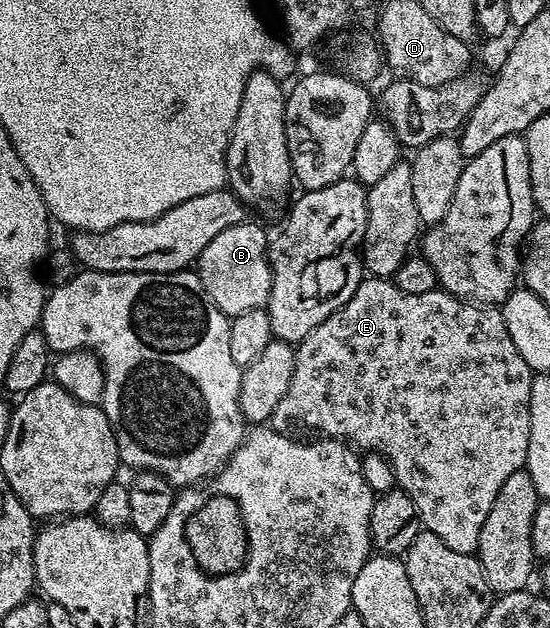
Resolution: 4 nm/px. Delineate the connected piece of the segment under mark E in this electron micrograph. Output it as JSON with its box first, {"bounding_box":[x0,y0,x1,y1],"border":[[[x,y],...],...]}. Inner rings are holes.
{"bounding_box":[271,277,534,544],"border":[[[362,277],[359,288],[319,328],[311,331],[306,338],[296,343],[295,372],[291,372],[291,384],[287,384],[287,392],[283,392],[283,400],[275,404],[275,412],[271,419],[272,429],[288,431],[288,426],[306,426],[309,430],[318,430],[318,435],[326,438],[340,438],[352,444],[358,451],[373,451],[384,456],[394,470],[396,485],[411,500],[415,500],[417,515],[421,518],[424,529],[435,532],[444,544],[448,542],[474,542],[479,544],[479,532],[483,532],[483,520],[491,512],[491,504],[495,504],[495,496],[499,496],[499,488],[503,488],[503,480],[511,476],[511,472],[519,472],[527,460],[527,448],[531,436],[531,384],[534,371],[519,356],[519,348],[511,341],[507,332],[507,324],[503,324],[500,309],[493,304],[471,302],[456,298],[438,288],[431,292],[403,292],[388,278]]]}

